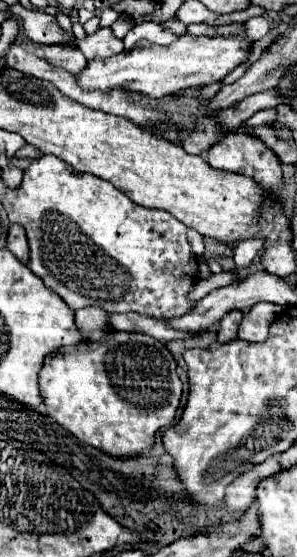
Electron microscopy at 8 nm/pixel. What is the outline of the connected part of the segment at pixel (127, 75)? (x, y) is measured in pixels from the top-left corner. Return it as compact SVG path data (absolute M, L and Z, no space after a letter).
M264 16L252 18L244 24L244 34L234 36L180 36L170 46L158 46L150 42L138 42L132 50L124 50L116 56L102 60L92 60L84 72L78 76L80 86L88 90L100 88L100 92L110 92L112 88L124 88L132 94L142 94L144 98L162 98L180 90L188 88L200 88L210 86L214 82L220 82L228 72L232 72L236 66L248 62L252 44L266 36L270 30L270 24Z

